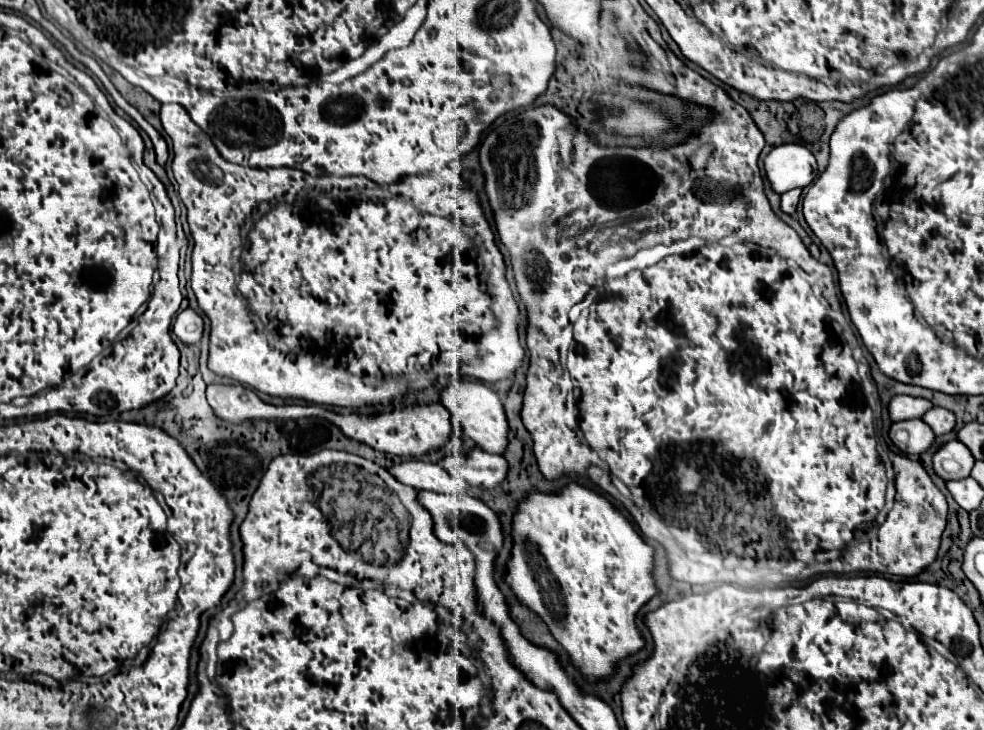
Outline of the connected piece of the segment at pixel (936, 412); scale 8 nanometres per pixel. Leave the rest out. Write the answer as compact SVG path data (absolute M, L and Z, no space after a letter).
M933 407L923 415L923 421L937 433L937 435L945 435L949 431L953 431L955 427L955 413L943 407Z

